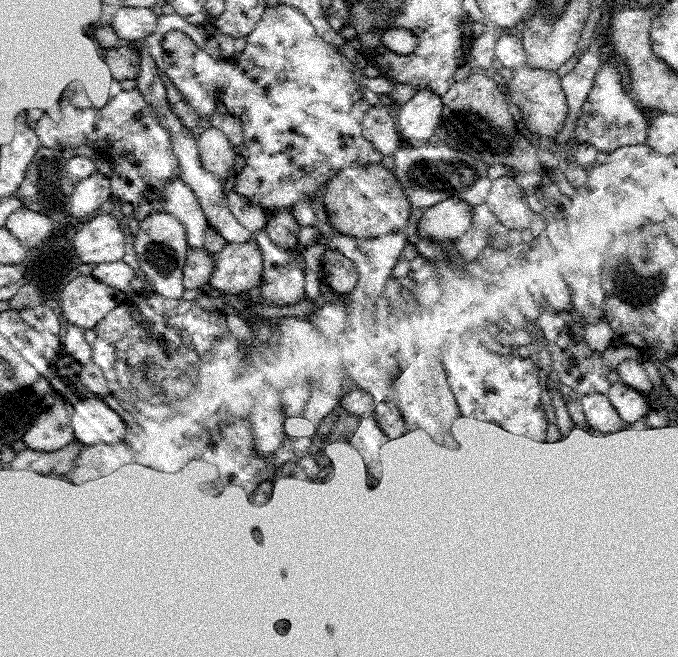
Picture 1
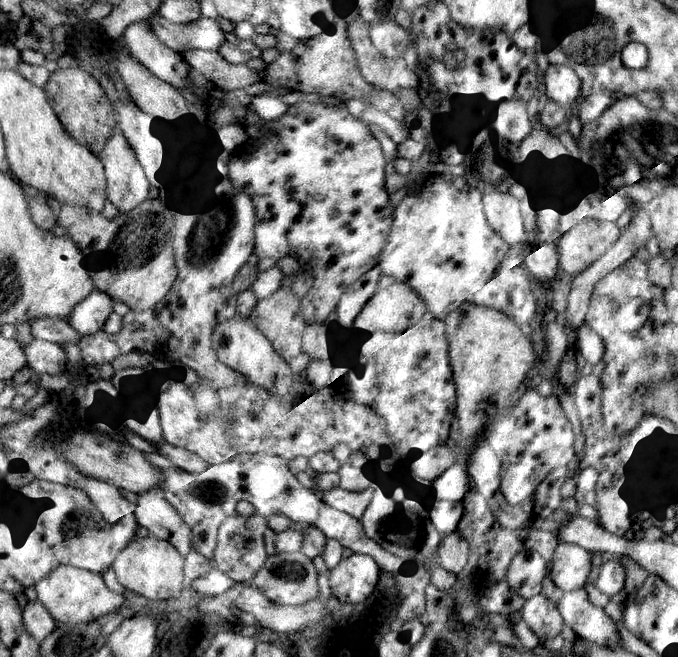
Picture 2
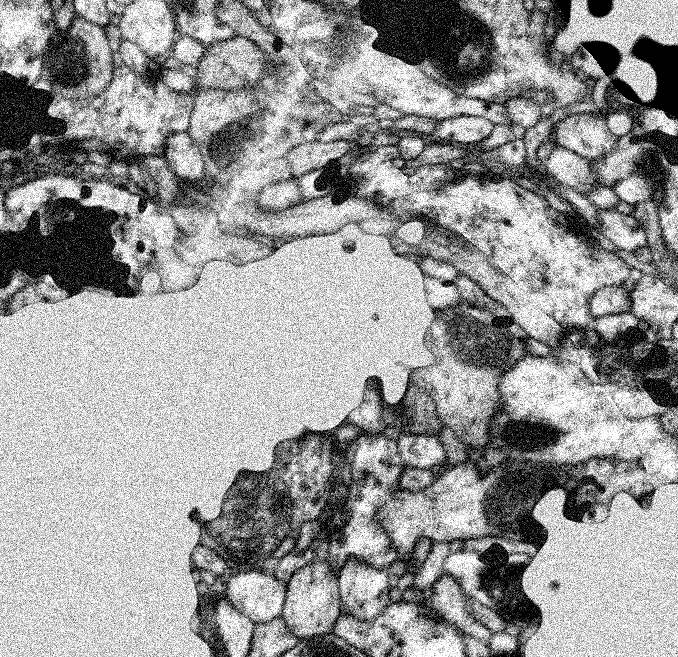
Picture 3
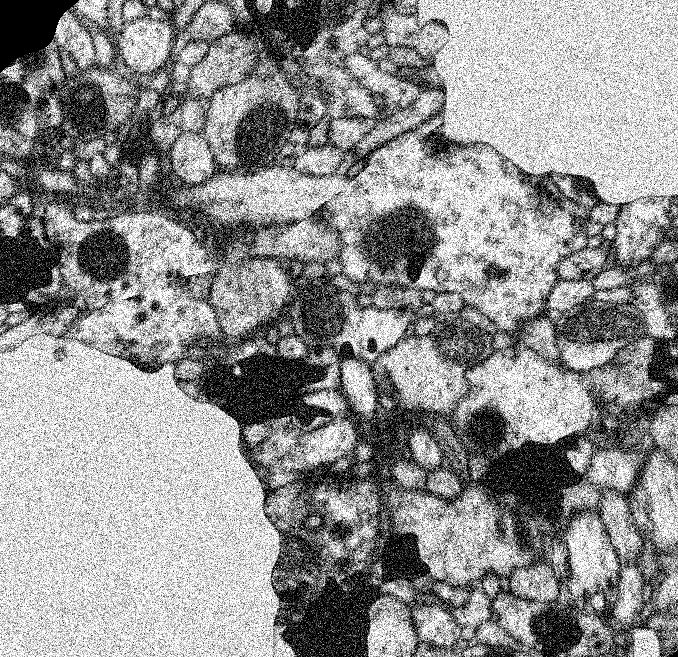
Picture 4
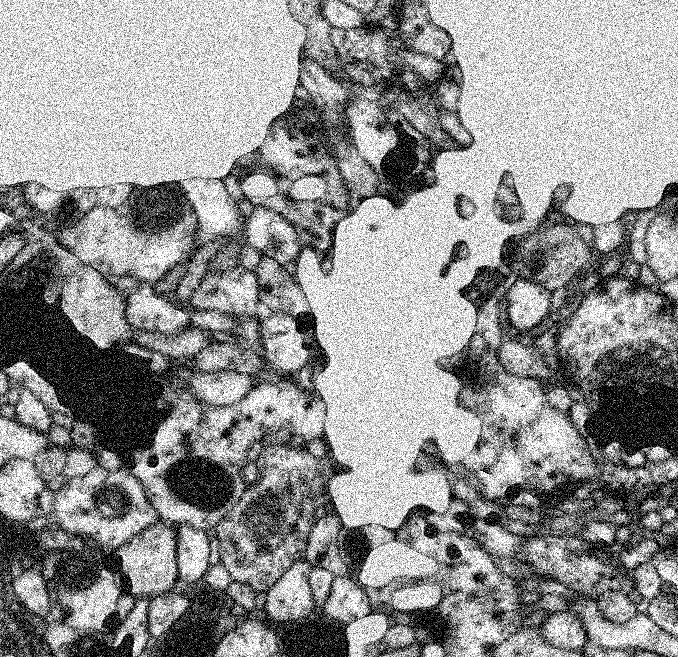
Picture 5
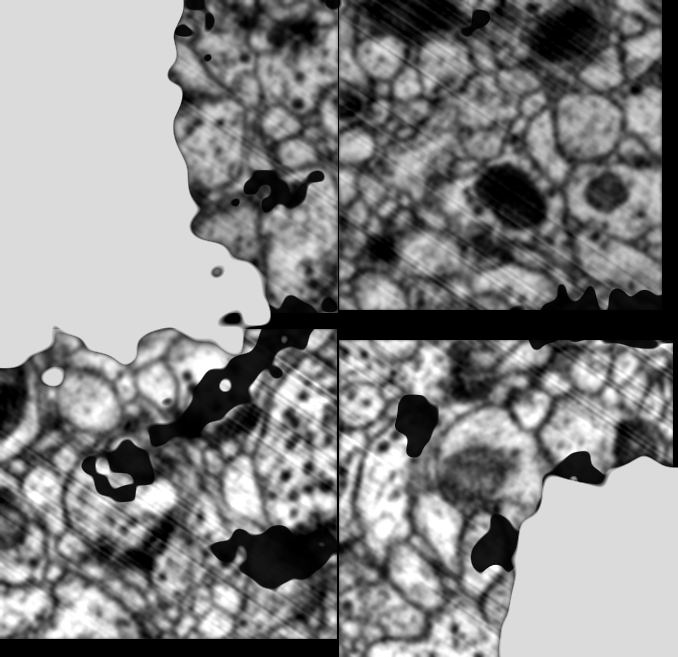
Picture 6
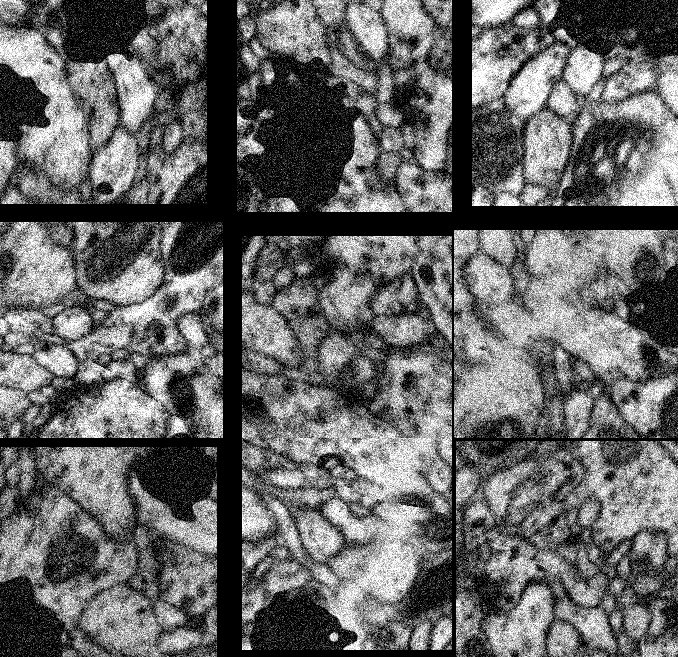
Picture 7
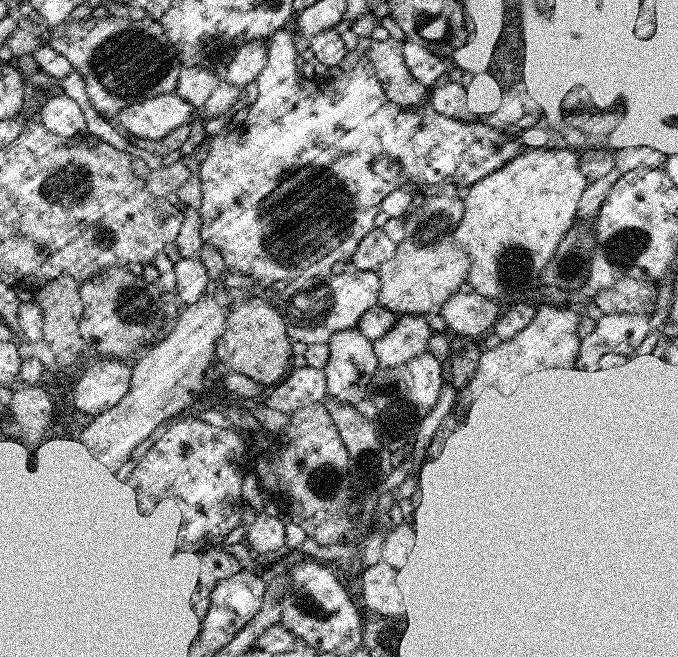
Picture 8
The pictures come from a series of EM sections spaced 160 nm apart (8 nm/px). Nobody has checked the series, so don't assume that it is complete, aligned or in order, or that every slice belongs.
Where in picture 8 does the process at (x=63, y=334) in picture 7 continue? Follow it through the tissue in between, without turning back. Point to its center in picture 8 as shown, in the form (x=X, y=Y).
(x=469, y=314)

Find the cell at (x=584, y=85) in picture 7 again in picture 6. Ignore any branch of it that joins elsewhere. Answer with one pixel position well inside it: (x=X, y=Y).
(x=42, y=486)

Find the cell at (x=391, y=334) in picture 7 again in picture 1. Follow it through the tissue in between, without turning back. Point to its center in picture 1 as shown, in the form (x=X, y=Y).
(x=445, y=221)

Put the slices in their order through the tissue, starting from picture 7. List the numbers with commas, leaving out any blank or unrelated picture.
7, 2, 6, 5, 1, 3, 4, 8

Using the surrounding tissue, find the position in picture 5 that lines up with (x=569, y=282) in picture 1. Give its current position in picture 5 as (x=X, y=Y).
(x=446, y=94)

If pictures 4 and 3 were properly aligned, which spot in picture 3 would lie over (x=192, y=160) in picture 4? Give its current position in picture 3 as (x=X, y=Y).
(x=169, y=150)

